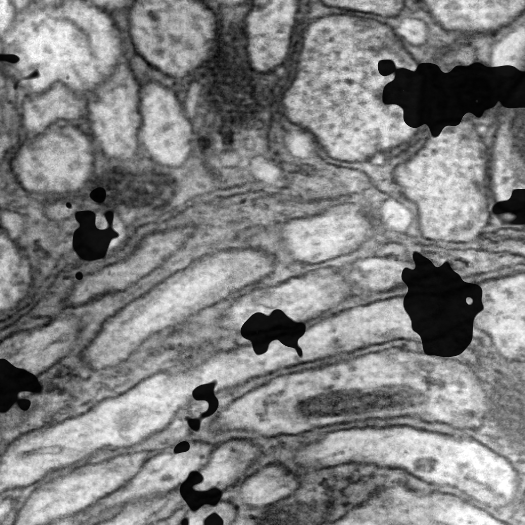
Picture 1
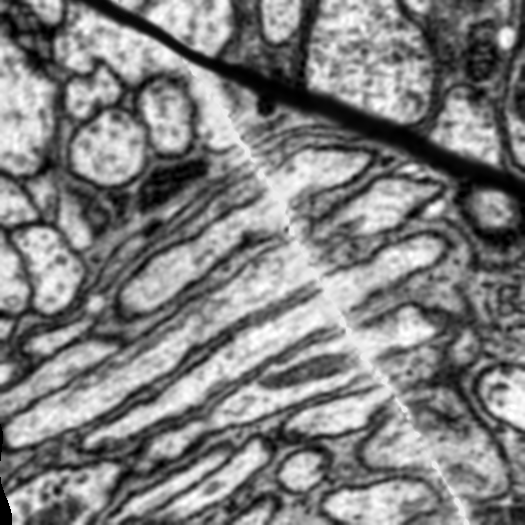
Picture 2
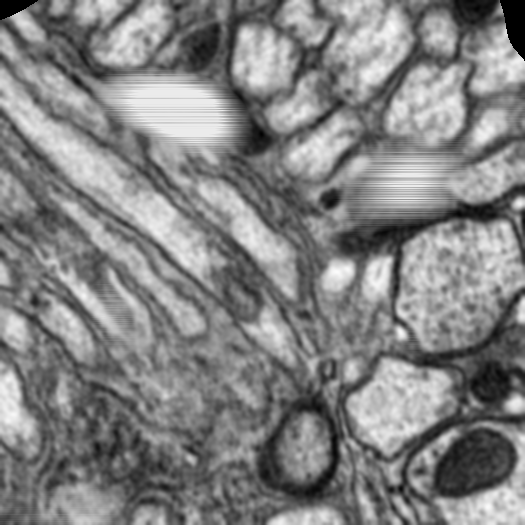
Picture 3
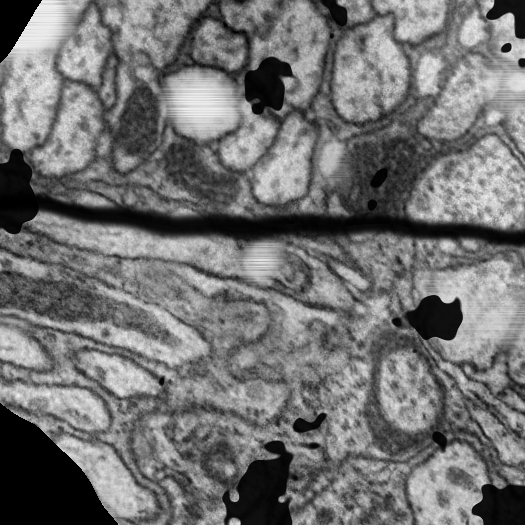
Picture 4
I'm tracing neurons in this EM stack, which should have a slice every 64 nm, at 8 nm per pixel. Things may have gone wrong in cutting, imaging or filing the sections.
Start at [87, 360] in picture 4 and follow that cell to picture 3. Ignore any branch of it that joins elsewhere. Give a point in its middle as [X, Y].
[56, 317]

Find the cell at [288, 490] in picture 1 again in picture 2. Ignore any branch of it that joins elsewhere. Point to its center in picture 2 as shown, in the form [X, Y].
[305, 471]

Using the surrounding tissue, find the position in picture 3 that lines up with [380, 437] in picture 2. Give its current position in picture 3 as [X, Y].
[79, 398]

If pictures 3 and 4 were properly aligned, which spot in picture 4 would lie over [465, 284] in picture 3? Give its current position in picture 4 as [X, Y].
[480, 213]

